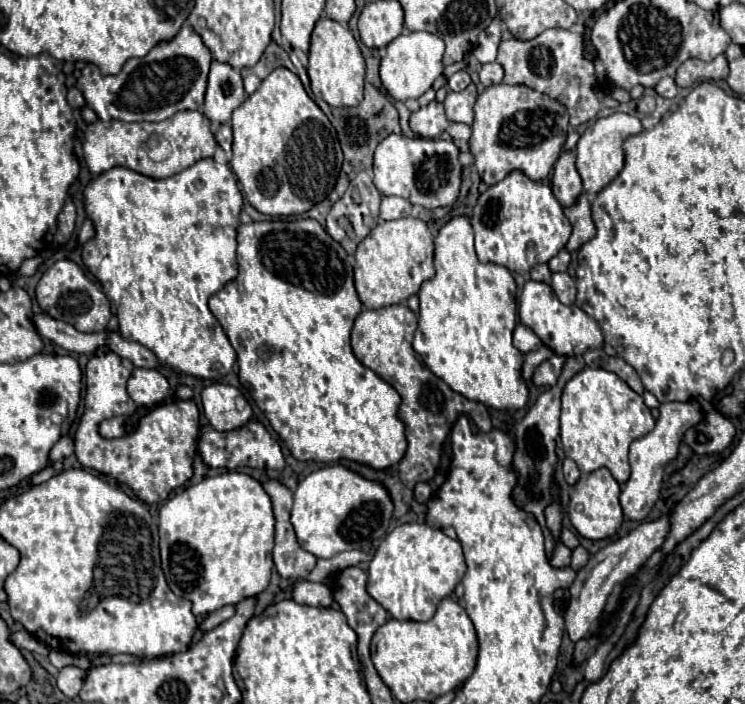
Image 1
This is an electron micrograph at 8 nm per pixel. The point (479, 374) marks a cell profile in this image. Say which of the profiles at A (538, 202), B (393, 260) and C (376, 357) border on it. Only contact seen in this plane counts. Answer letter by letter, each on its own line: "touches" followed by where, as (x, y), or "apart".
A: touches (477, 255)
B: touches (433, 264)
C: touches (436, 374)

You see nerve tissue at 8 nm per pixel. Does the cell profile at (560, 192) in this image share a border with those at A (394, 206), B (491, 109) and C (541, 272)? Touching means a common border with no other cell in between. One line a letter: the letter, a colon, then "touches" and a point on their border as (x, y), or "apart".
A: apart
B: touches (556, 160)
C: apart

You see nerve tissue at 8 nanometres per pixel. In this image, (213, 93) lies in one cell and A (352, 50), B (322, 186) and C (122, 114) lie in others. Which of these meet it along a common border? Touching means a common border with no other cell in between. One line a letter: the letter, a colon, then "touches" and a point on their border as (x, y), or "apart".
A: apart
B: touches (235, 109)
C: touches (206, 85)

